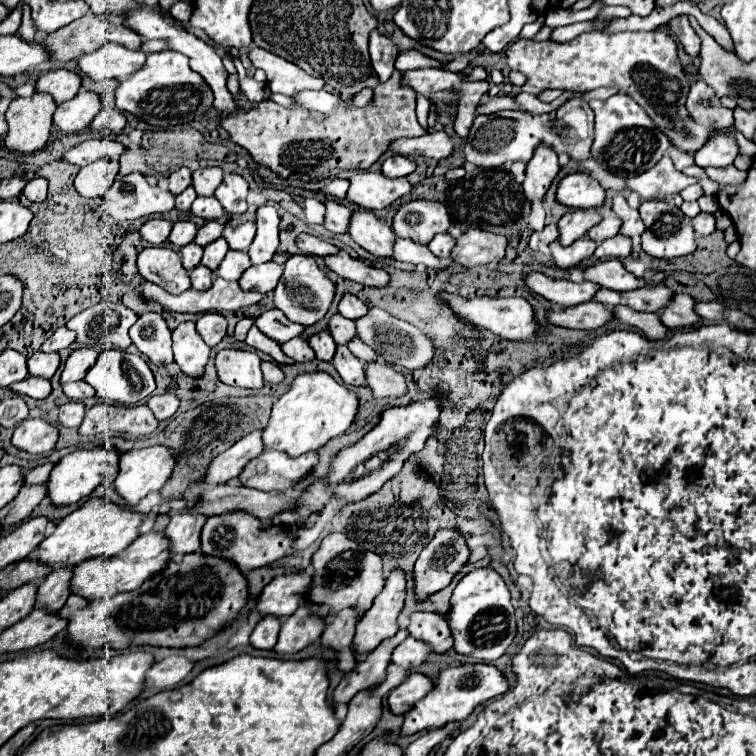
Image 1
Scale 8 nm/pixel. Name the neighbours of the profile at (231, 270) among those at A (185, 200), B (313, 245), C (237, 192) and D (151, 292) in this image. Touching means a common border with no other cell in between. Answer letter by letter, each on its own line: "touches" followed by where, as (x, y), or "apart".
A: apart
B: apart
C: apart
D: touches (226, 279)

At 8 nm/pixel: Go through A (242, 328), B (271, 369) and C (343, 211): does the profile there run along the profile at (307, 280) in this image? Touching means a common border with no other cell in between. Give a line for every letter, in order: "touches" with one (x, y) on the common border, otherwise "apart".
A: apart
B: apart
C: apart

